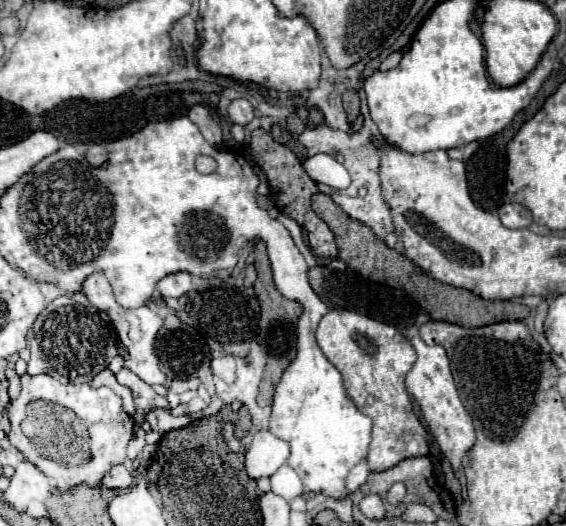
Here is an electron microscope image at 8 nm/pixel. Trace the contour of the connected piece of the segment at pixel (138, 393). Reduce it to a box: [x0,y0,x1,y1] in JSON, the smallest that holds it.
[117,367,163,425]

